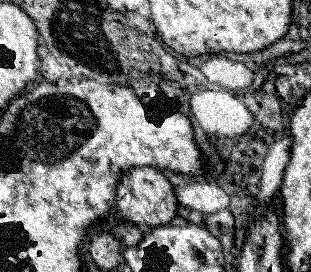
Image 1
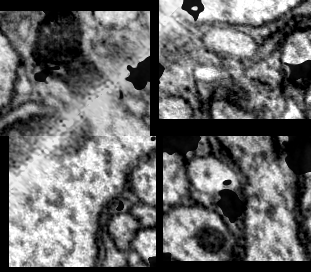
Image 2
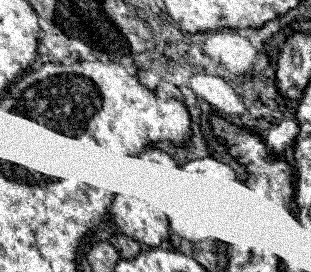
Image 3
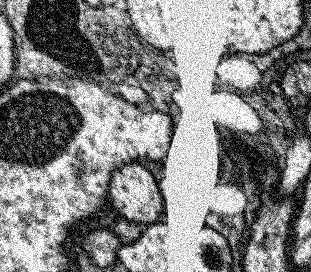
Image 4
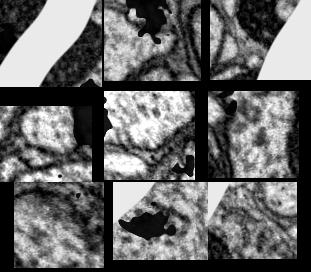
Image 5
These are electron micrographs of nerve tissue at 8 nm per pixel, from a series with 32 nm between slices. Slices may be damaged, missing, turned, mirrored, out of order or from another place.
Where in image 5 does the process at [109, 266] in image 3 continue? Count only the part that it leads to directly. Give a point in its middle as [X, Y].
[9, 168]

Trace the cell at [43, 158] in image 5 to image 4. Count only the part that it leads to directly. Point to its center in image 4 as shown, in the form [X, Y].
[128, 231]

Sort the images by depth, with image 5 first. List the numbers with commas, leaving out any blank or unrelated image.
5, 2, 3, 4, 1

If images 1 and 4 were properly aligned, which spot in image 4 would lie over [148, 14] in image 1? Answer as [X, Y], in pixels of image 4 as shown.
[124, 9]

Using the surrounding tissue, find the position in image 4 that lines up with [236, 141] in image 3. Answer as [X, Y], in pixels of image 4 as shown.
[254, 164]

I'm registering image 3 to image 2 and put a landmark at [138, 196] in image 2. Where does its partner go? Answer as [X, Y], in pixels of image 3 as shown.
[119, 223]

